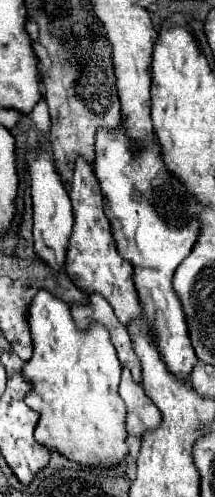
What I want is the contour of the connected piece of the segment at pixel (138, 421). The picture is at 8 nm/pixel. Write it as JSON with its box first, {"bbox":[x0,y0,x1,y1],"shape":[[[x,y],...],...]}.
{"bbox":[120,369,162,439],"shape":[[[126,369],[122,371],[120,397],[124,399],[124,403],[128,407],[126,427],[132,437],[142,439],[146,431],[160,427],[162,417],[160,417],[158,407],[150,401],[150,397],[146,397],[144,389],[138,383],[134,383],[134,379],[130,377],[130,371],[126,371]]]}

